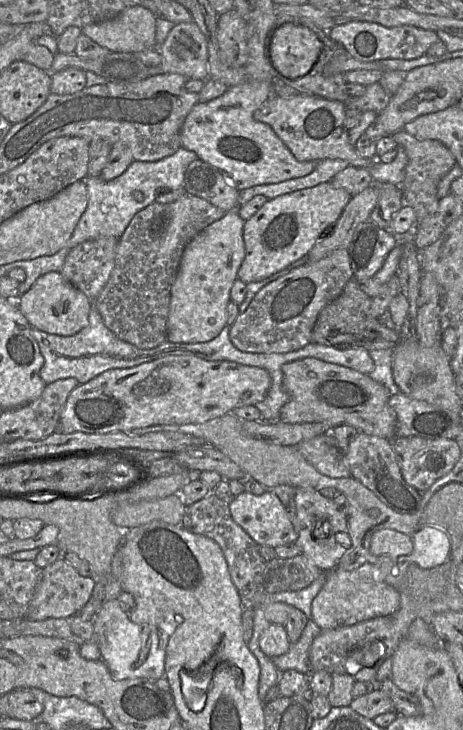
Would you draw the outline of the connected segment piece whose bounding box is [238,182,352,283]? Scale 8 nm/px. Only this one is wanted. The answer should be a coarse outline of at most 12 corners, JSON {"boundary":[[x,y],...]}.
{"boundary":[[325,182],[245,221],[245,283],[307,255],[351,197]]}

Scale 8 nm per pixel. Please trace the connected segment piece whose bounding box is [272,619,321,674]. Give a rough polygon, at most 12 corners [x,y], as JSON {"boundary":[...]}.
{"boundary":[[309,619],[288,652],[272,658],[280,672],[310,674],[309,651],[321,629]]}

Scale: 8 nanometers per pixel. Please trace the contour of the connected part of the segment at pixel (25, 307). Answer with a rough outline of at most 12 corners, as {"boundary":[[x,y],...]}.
{"boundary":[[40,276],[19,301],[31,328],[71,336],[91,300],[62,276]]}

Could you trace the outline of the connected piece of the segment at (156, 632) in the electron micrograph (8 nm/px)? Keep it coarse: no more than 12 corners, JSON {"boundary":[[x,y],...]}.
{"boundary":[[117,599],[94,619],[115,680],[163,677],[167,643],[183,621],[131,621]]}

